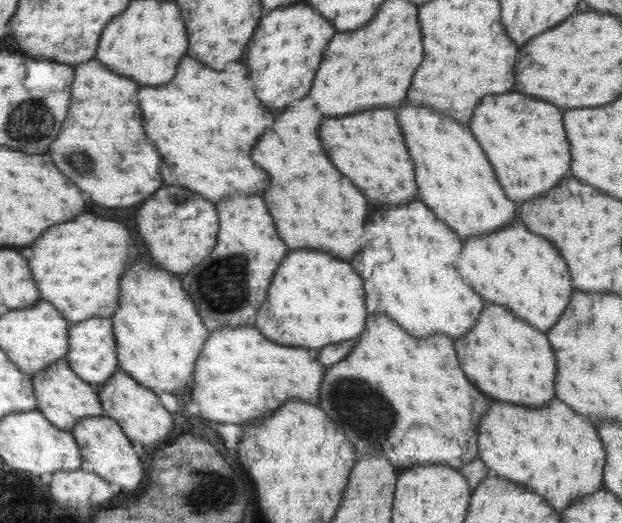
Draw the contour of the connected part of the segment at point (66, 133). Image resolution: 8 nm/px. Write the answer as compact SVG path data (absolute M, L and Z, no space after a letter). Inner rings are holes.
M86 61L76 69L78 77L74 77L74 105L70 105L70 117L66 117L66 125L62 125L58 141L50 145L50 157L58 161L58 169L62 169L62 173L66 173L84 193L88 193L94 203L104 207L132 207L150 197L162 185L162 175L156 167L160 165L160 155L142 129L142 115L136 99L138 85L108 71L100 61ZM74 153L82 153L88 163L70 163Z

